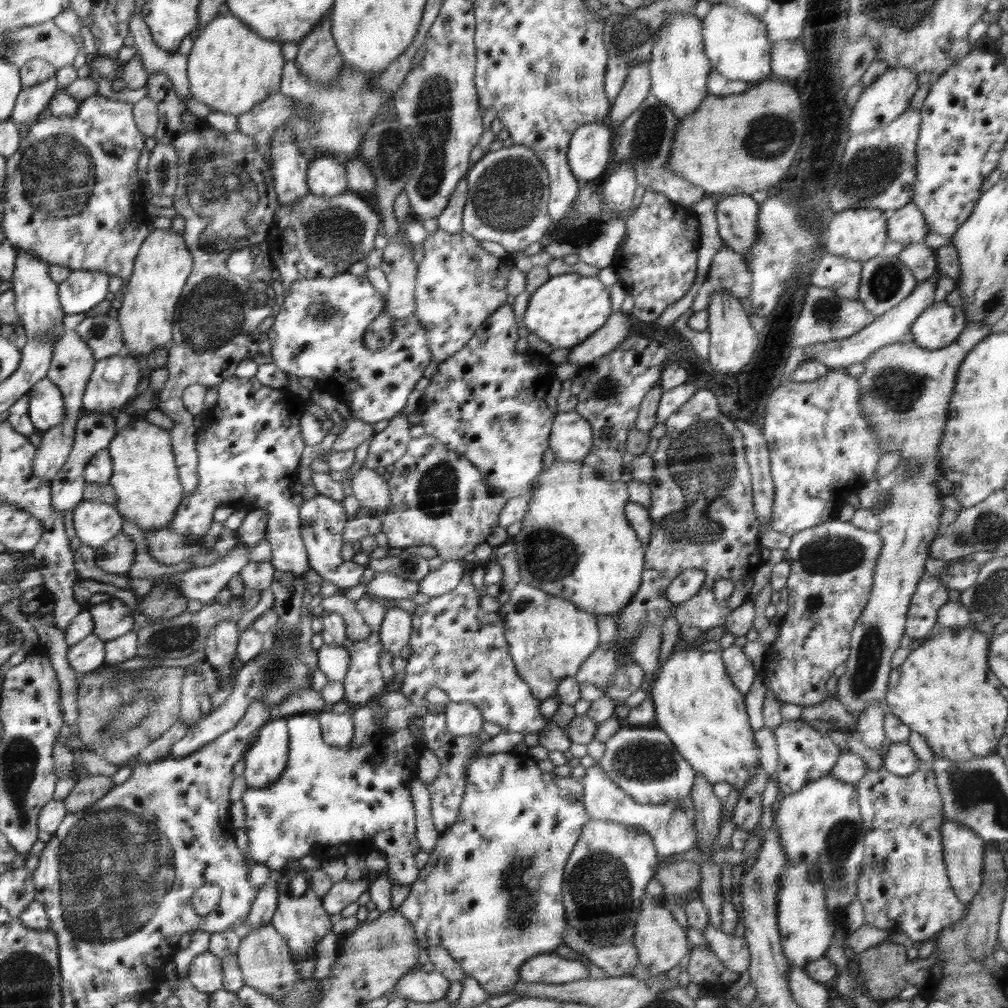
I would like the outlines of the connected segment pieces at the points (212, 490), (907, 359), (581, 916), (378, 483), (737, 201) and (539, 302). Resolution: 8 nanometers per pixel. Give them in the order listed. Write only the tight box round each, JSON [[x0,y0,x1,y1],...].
[[170,377,310,576],[801,322,990,753],[561,818,659,946],[351,468,390,517],[716,194,759,257],[523,273,610,348]]

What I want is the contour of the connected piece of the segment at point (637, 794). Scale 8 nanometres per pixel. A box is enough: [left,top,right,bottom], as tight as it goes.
[596,726,696,805]

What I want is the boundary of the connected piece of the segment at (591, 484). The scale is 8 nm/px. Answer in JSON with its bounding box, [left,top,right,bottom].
[510,460,646,619]

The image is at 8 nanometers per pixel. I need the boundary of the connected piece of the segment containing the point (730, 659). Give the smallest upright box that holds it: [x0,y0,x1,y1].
[720,646,755,695]

